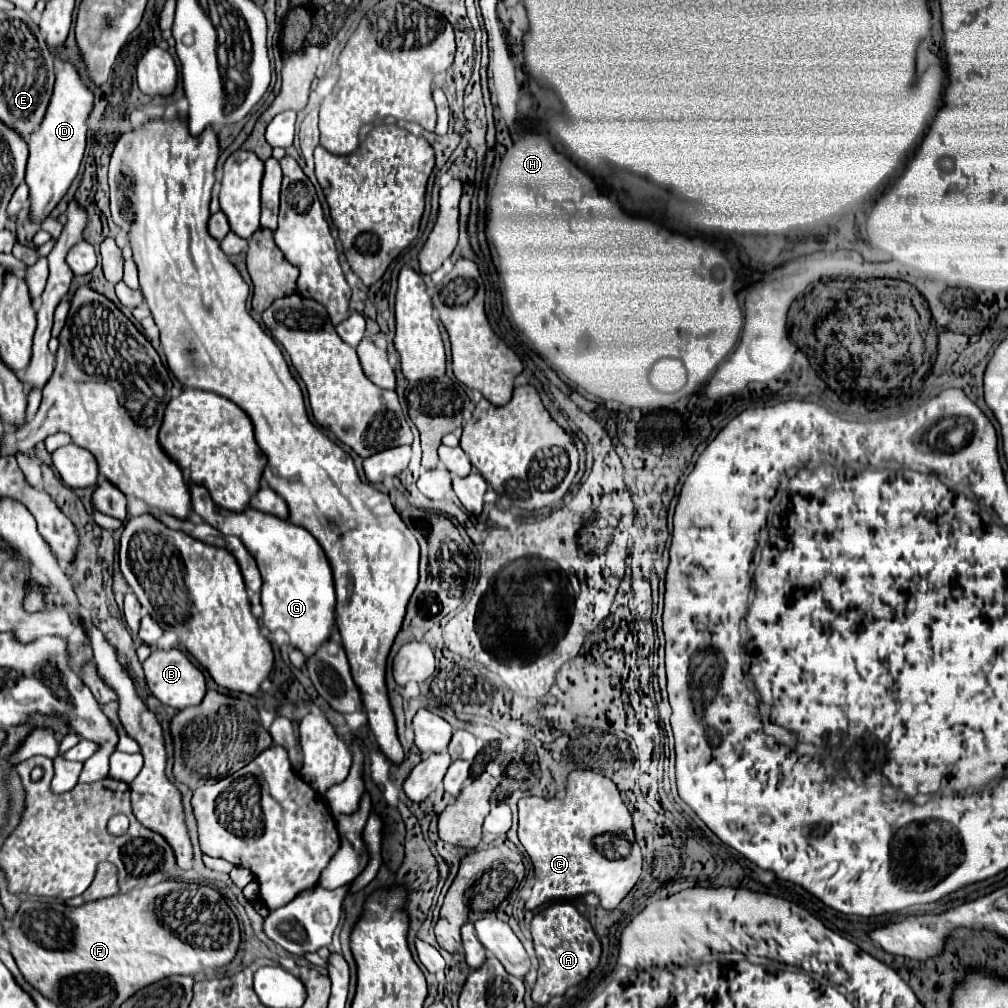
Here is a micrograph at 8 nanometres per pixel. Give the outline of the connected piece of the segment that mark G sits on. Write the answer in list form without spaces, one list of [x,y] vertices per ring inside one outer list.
[[[192,485],[192,507],[194,511],[222,535],[236,535],[242,539],[246,549],[256,559],[262,573],[262,607],[264,607],[264,625],[270,631],[282,629],[290,637],[290,645],[300,649],[304,655],[312,655],[316,647],[330,639],[334,625],[334,581],[332,569],[326,563],[324,549],[320,543],[302,527],[278,519],[270,513],[246,507],[240,513],[218,509],[206,487]]]

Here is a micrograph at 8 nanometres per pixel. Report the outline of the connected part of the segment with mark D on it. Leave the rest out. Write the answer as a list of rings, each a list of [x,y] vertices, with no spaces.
[[[62,63],[62,67],[56,71],[54,95],[50,99],[40,131],[32,133],[30,137],[30,157],[26,167],[26,185],[30,189],[28,219],[32,225],[36,225],[36,229],[40,229],[42,221],[64,199],[78,175],[86,149],[86,119],[92,111],[92,99],[94,95],[78,71],[70,63]]]

